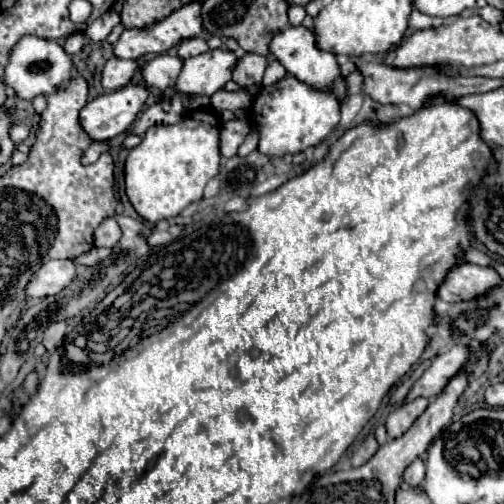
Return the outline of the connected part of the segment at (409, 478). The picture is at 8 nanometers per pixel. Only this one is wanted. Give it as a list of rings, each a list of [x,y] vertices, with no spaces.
[[[417,458],[417,460],[405,470],[403,480],[405,480],[409,486],[419,486],[419,484],[423,484],[423,480],[425,480],[425,464],[423,464],[421,458]]]

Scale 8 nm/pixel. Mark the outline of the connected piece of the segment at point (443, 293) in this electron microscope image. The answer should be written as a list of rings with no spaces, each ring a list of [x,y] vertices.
[[[457,264],[453,266],[445,280],[439,284],[437,294],[445,302],[461,302],[487,294],[489,288],[501,284],[499,274],[493,268],[483,268],[477,264]]]

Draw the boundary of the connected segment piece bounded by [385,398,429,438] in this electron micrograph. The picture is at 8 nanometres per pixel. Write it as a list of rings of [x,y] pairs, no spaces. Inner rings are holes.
[[[417,398],[417,400],[413,400],[413,402],[409,402],[409,404],[403,404],[403,406],[395,408],[395,410],[389,414],[387,422],[385,422],[387,434],[389,434],[391,438],[403,436],[403,434],[409,430],[409,426],[425,412],[427,404],[429,404],[427,398]]]

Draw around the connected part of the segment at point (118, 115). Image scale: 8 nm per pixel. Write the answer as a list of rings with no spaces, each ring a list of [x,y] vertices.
[[[143,84],[103,94],[85,104],[79,114],[79,126],[91,140],[109,140],[133,124],[147,96],[149,92]]]

